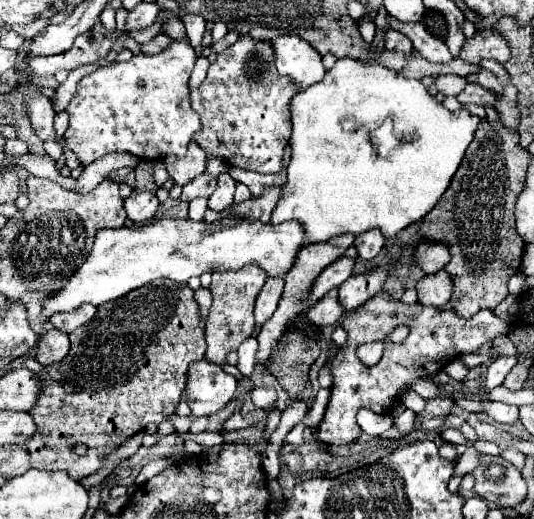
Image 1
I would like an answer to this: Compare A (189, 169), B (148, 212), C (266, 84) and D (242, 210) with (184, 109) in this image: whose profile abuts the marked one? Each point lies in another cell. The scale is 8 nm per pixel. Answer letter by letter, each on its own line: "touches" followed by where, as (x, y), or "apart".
A: touches (178, 155)
B: apart
C: touches (196, 112)
D: apart

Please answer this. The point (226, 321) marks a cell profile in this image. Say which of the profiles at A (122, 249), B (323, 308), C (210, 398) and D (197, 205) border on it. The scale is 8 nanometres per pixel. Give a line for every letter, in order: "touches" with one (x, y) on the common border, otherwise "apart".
A: touches (243, 267)
B: apart
C: touches (212, 362)
D: apart

